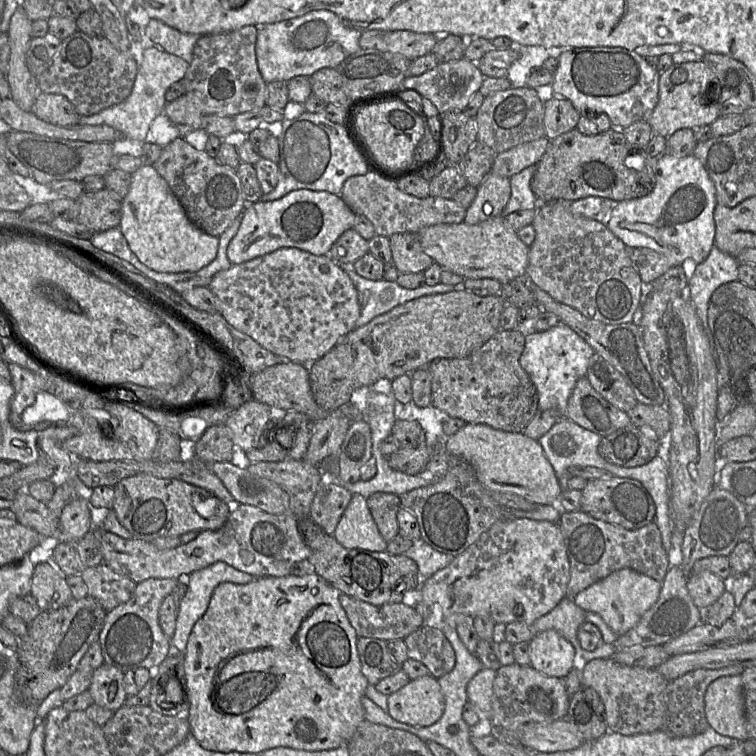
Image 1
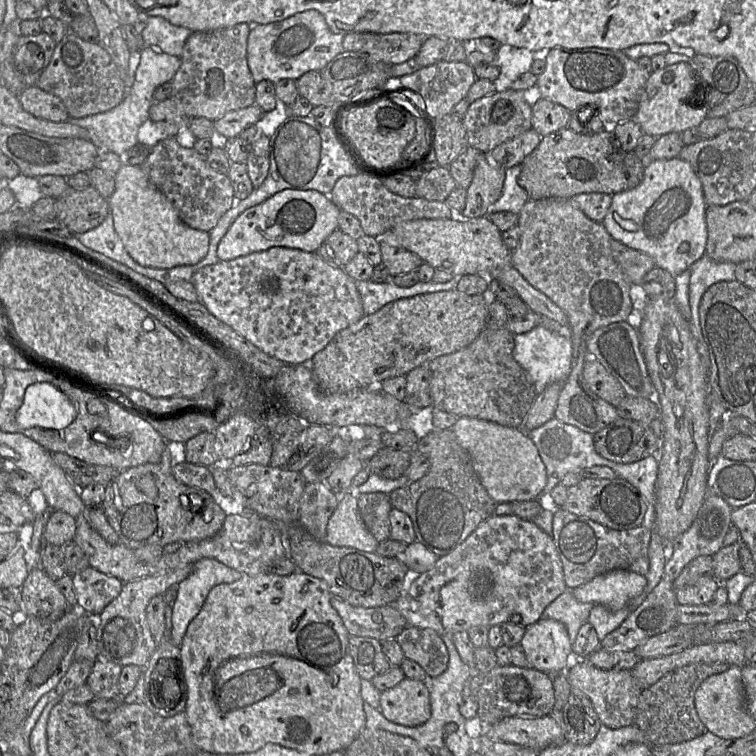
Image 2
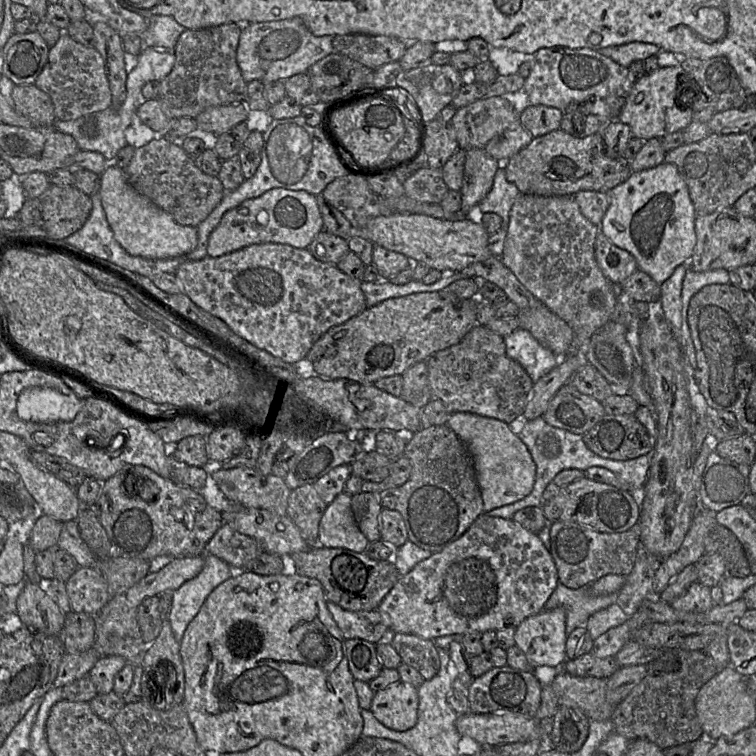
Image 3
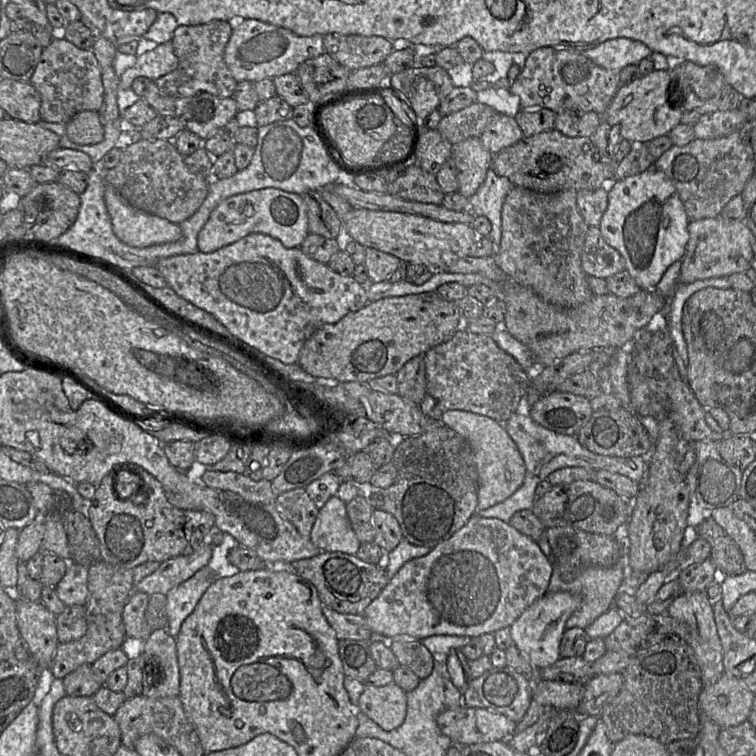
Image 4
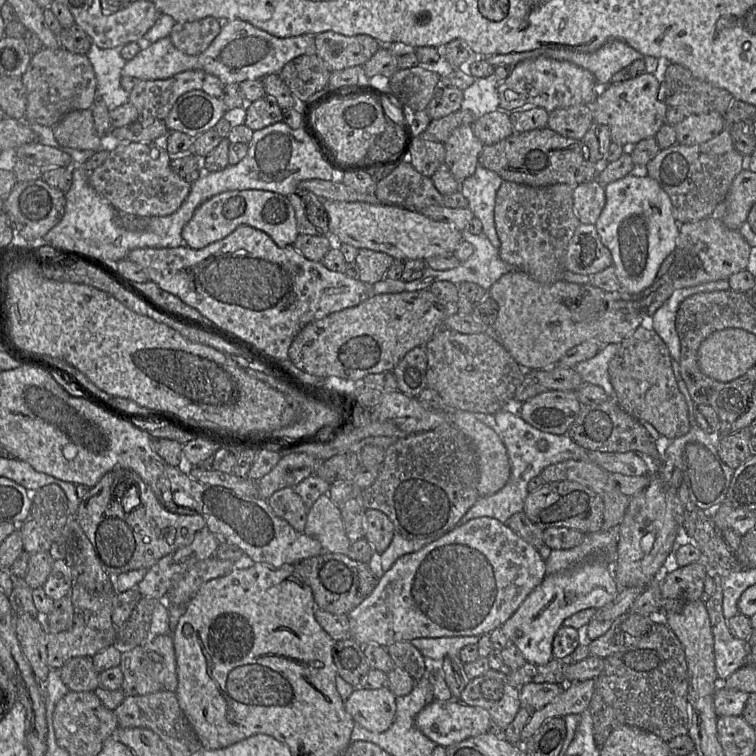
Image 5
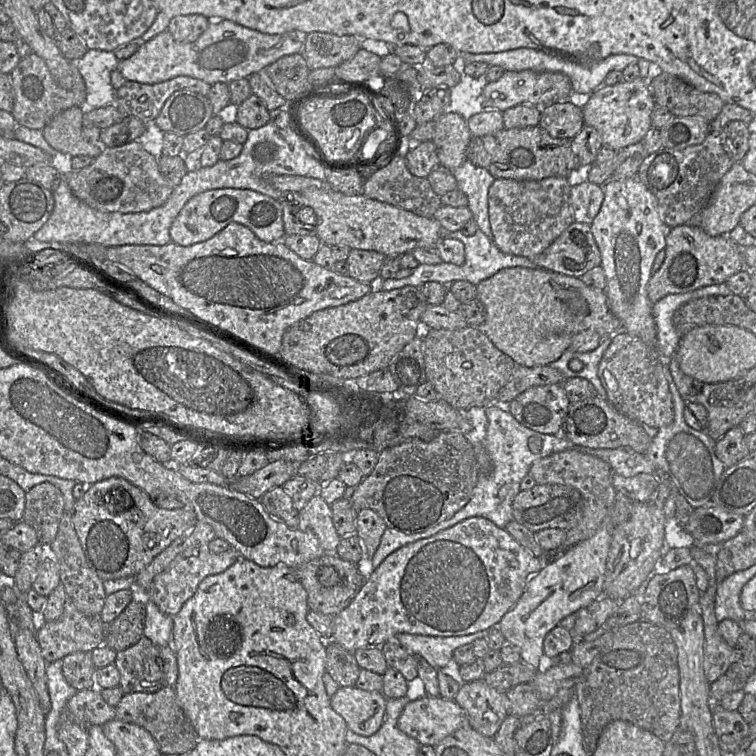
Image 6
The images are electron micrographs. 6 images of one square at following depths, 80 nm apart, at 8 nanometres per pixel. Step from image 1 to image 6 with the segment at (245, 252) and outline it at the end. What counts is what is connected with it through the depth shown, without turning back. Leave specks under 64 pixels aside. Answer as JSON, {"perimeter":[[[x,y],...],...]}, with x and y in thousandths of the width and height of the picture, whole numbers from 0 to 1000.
{"perimeter":[[[291,249],[274,251],[250,263],[229,295],[224,308],[228,320],[251,325],[282,313],[307,294],[317,295],[351,320],[368,320],[377,313],[373,272],[366,263],[331,250]]]}

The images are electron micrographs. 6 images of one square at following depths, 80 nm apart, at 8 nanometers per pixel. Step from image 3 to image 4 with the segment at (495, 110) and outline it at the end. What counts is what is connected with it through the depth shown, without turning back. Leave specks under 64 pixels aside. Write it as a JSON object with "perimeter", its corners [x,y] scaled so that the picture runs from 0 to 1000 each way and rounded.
{"perimeter":[[[627,135],[586,153],[577,171],[601,192],[623,181],[635,183],[656,151],[657,147],[647,139]]]}

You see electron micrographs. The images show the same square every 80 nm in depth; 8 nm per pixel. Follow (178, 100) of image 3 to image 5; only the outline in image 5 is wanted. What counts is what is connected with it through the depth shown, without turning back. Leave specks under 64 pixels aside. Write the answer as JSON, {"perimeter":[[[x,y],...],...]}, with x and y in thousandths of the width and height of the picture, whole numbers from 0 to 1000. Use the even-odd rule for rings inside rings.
{"perimeter":[[[282,22],[254,29],[234,29],[225,42],[228,58],[247,73],[270,69],[292,41],[294,30]],[[247,93],[225,103],[212,106],[187,106],[171,122],[171,136],[183,147],[185,157],[218,157],[234,131],[254,119],[266,119],[282,128],[292,128],[296,111],[283,99],[267,93]]]}

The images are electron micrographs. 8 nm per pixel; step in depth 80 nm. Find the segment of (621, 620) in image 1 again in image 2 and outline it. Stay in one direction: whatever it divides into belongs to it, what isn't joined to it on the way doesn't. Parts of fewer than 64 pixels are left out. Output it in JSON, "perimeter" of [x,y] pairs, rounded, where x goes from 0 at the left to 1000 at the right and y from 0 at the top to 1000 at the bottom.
{"perimeter":[[[811,754],[758,779],[759,790],[771,798],[796,800],[810,808],[829,804],[856,774],[853,762],[831,754]]]}

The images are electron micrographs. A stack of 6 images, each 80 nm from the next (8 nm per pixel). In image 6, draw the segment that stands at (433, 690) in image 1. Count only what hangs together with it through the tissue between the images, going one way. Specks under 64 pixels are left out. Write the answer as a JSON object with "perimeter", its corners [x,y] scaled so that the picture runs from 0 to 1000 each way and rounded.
{"perimeter":[[[450,909],[437,922],[438,935],[458,955],[462,966],[478,974],[489,974],[505,960],[512,925],[501,914]]]}

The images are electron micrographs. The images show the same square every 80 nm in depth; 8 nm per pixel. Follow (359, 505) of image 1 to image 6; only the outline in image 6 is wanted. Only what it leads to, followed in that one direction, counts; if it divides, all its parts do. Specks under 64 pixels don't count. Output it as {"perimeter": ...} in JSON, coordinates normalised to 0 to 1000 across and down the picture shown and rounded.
{"perimeter":[[[421,653],[396,676],[394,700],[414,705],[430,731],[443,731],[451,714],[440,694],[438,668]]]}

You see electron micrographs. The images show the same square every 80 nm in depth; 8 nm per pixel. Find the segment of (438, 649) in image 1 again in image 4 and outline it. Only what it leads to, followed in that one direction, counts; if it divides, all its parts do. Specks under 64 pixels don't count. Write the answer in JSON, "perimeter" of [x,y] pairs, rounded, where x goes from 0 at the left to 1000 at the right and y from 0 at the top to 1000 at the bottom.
{"perimeter":[[[524,843],[515,847],[515,856],[528,880],[544,885],[557,899],[571,890],[574,868],[556,847],[544,843]]]}

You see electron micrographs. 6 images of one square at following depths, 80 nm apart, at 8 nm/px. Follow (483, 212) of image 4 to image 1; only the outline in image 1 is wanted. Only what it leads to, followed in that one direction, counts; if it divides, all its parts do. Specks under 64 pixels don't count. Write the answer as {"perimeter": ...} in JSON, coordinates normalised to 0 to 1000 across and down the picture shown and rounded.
{"perimeter":[[[710,217],[675,234],[676,261],[665,276],[664,287],[687,278],[704,276],[712,272],[713,265],[701,246],[709,225]]]}

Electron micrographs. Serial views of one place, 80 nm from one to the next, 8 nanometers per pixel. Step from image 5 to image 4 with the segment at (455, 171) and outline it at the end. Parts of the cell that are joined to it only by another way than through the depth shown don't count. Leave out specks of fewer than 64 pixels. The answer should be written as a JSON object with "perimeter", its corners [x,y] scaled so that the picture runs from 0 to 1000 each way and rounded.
{"perimeter":[[[623,181],[599,192],[597,209],[604,225],[606,254],[622,262],[640,241],[652,204],[635,183]]]}

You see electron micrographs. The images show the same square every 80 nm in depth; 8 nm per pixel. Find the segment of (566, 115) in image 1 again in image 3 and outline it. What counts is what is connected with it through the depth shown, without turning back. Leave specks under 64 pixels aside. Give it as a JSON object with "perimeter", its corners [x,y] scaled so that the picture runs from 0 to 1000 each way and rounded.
{"perimeter":[[[700,139],[688,149],[687,160],[705,181],[713,181],[741,171],[745,153],[746,148],[734,142]]]}

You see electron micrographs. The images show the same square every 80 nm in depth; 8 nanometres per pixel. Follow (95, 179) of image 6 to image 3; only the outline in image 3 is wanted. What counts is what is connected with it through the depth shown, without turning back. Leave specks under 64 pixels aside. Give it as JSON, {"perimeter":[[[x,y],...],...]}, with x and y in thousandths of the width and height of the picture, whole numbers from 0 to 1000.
{"perimeter":[[[206,181],[193,192],[180,196],[176,209],[163,225],[169,241],[180,253],[243,299],[261,300],[291,269],[299,255],[287,233],[267,228],[241,194],[216,181]]]}

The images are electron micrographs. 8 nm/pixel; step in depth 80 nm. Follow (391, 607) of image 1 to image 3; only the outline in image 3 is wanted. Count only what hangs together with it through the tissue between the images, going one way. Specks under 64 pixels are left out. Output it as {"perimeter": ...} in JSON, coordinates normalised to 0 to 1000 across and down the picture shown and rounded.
{"perimeter":[[[437,795],[433,803],[456,847],[475,844],[497,852],[513,847],[519,837],[499,806],[460,808]]]}

